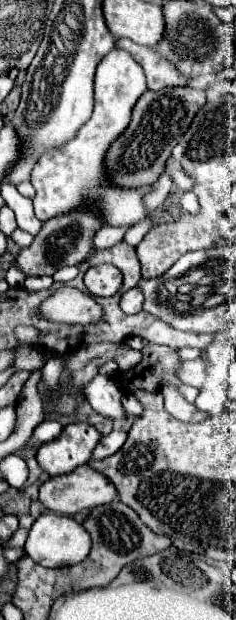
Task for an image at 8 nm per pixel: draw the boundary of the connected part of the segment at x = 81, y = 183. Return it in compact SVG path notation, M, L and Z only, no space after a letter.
M112 49L96 69L96 103L92 117L78 129L78 135L56 147L54 151L46 151L46 155L38 157L34 171L30 175L30 183L36 189L32 199L34 213L40 221L54 219L58 215L66 215L78 209L92 209L98 219L102 219L102 227L134 227L148 219L148 209L144 205L144 197L152 191L146 187L114 187L110 179L106 179L106 151L110 143L122 135L122 131L130 123L132 107L138 97L146 91L146 77L142 67L132 59L130 53Z

